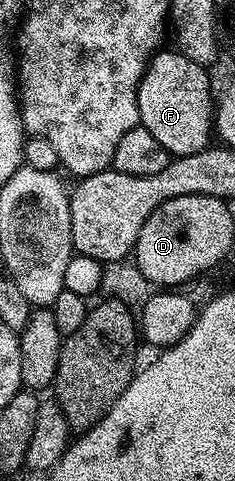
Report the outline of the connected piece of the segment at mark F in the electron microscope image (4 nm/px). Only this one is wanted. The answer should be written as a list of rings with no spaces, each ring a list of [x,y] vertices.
[[[162,48],[153,55],[141,77],[137,89],[139,125],[151,132],[171,156],[191,156],[208,150],[211,145],[215,134],[215,90],[209,87],[209,74],[206,67],[195,64],[195,60],[187,60],[187,56],[177,53],[176,49]]]

